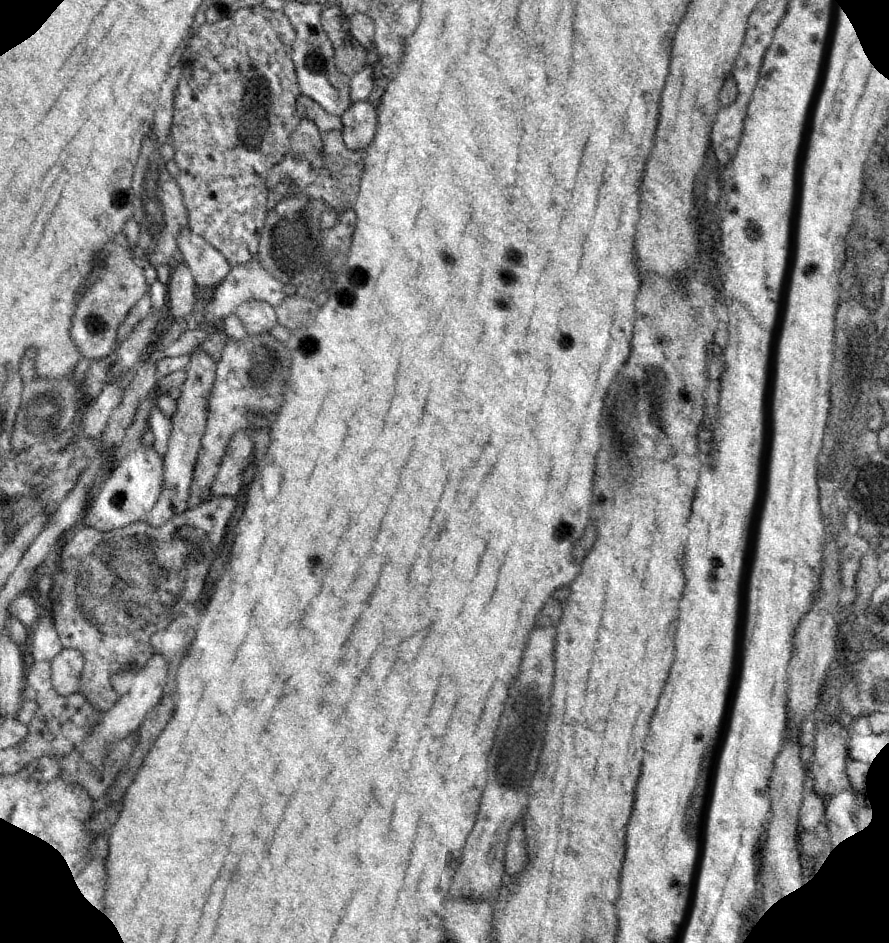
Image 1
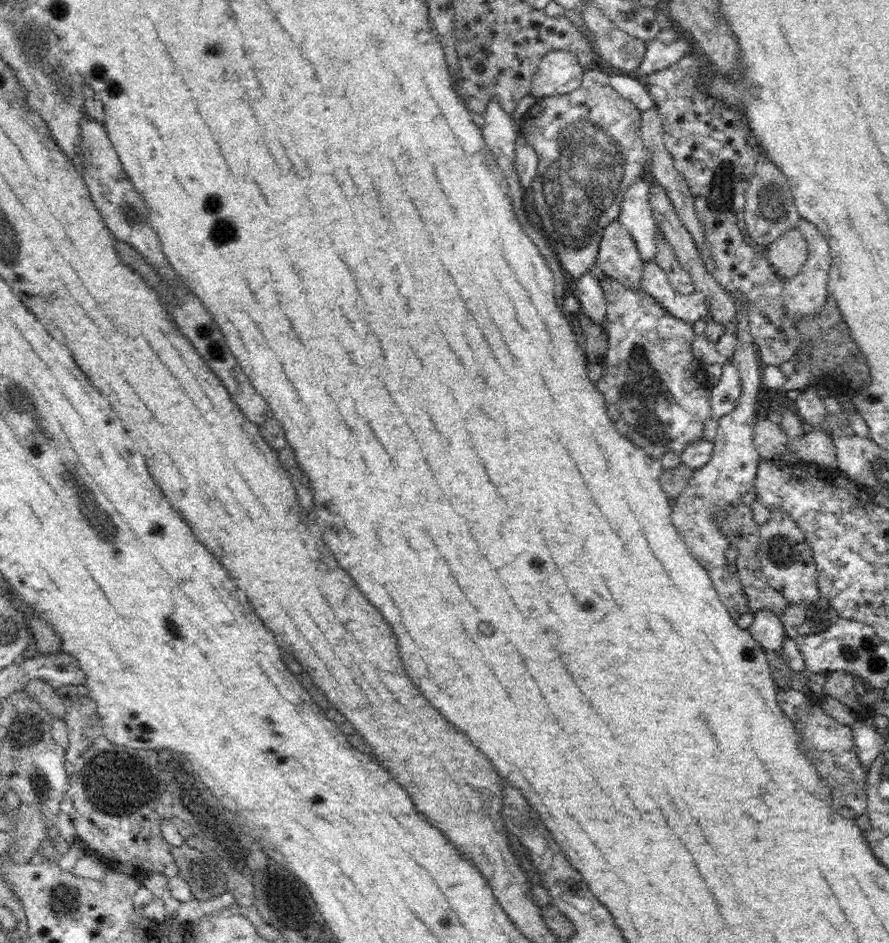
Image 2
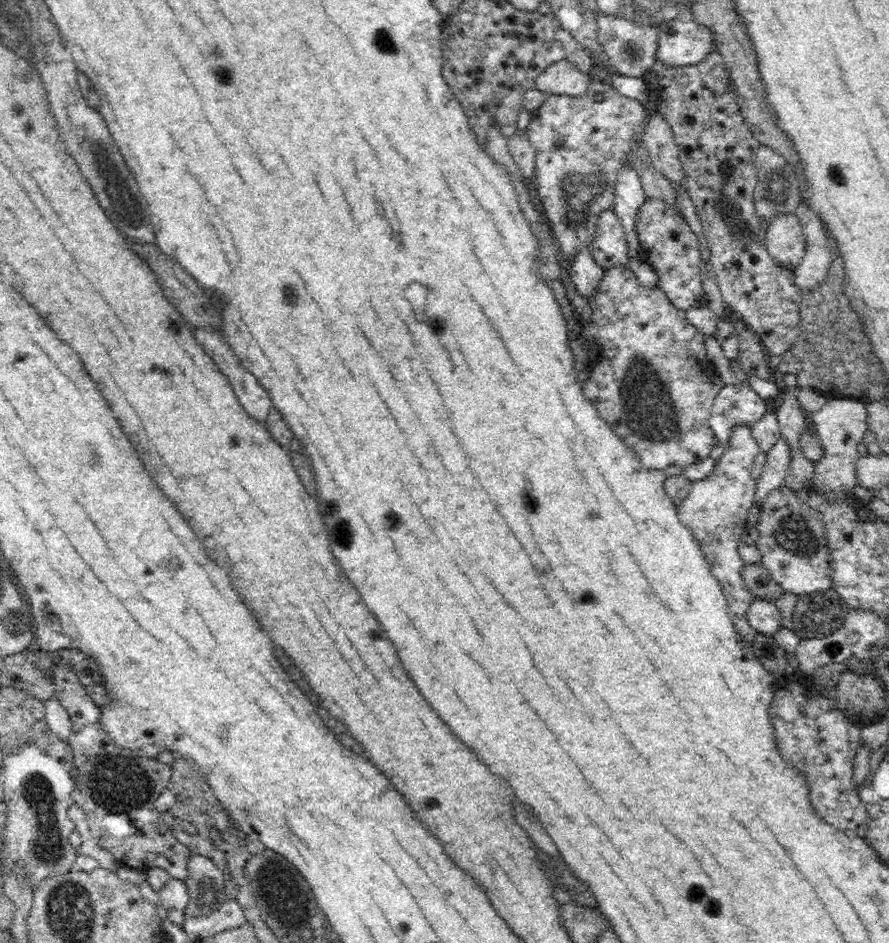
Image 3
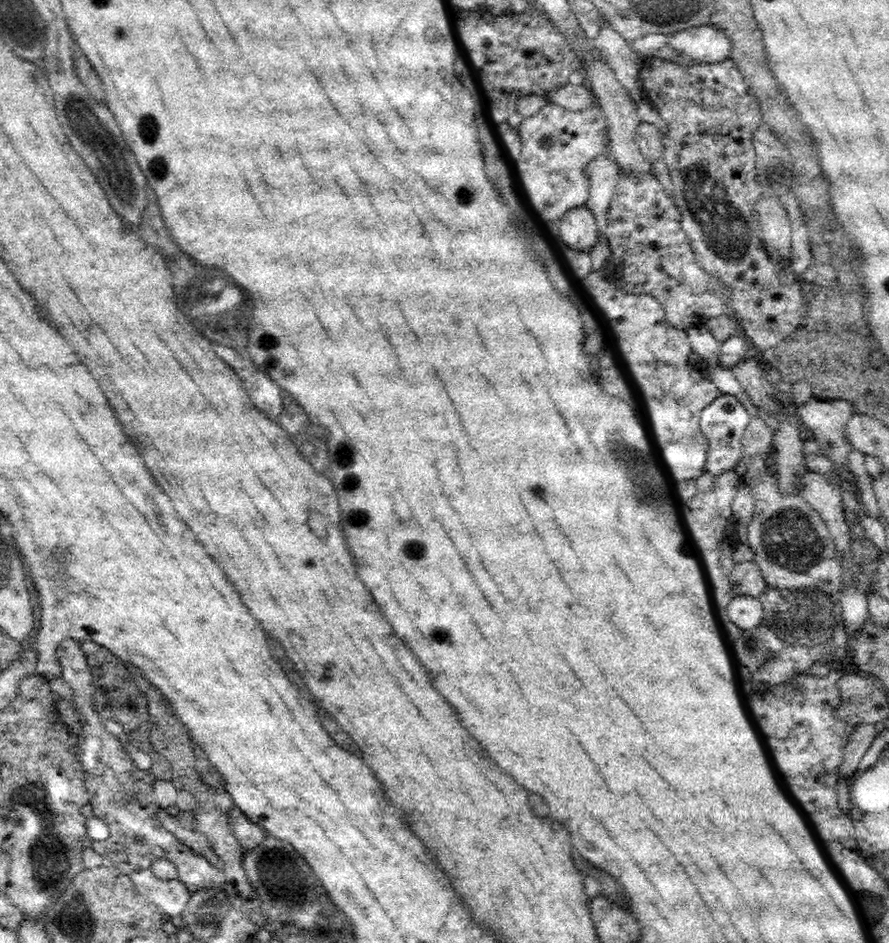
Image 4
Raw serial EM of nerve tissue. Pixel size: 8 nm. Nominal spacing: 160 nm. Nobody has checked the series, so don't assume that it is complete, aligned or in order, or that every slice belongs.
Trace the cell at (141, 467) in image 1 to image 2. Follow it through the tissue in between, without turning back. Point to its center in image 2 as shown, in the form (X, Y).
(637, 218)

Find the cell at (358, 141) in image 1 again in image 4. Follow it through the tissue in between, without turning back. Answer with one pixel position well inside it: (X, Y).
(747, 614)

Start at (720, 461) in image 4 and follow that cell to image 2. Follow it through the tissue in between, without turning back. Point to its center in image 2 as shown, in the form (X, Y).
(726, 395)

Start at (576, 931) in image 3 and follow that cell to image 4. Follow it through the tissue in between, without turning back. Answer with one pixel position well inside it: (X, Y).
(616, 928)

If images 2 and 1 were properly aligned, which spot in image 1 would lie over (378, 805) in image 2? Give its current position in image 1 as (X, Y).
(757, 289)

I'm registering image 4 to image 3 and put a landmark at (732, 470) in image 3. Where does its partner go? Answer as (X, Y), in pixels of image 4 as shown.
(716, 477)

